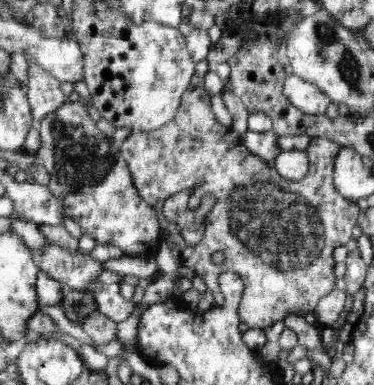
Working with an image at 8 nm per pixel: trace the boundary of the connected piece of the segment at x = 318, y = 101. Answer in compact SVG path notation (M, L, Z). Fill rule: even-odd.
M291 74L284 81L284 96L303 113L325 114L332 101L316 85Z

